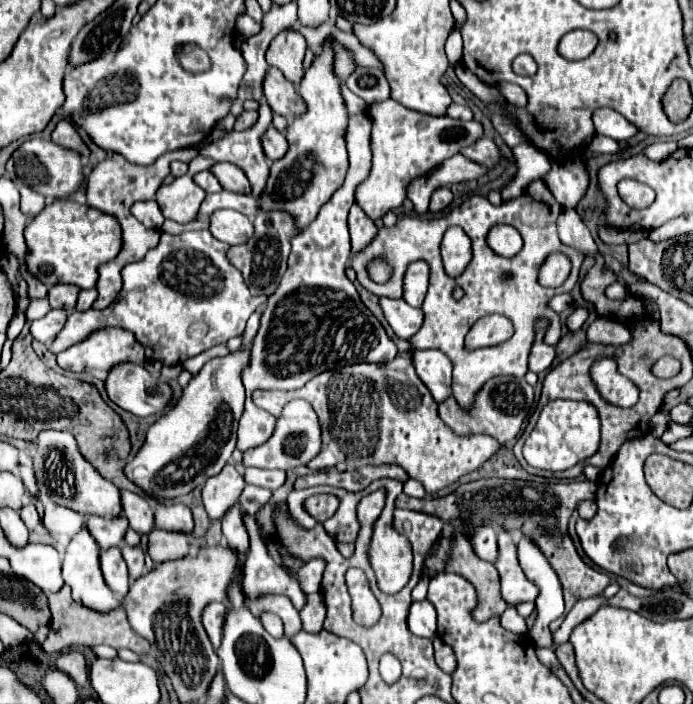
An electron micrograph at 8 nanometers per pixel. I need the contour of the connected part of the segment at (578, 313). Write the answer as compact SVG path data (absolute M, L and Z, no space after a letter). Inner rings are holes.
M587 306L577 308L577 310L567 318L567 326L569 326L569 330L579 330L579 328L583 326L583 322L589 318L589 314L591 314L591 308L587 308Z

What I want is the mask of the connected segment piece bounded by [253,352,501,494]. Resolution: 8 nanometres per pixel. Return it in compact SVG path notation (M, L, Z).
M401 352L395 356L393 362L387 364L353 364L345 366L343 370L335 372L323 372L309 380L303 388L293 390L293 392L283 392L283 390L257 390L253 392L253 402L271 412L273 416L279 416L283 406L293 400L293 398L303 398L309 400L319 416L321 430L323 430L323 448L319 456L315 456L309 462L311 470L323 470L331 468L339 462L345 462L351 470L363 468L363 466L373 466L373 464L397 464L401 466L413 480L421 482L427 494L435 494L449 484L457 482L461 476L477 470L483 466L499 448L501 444L493 440L491 436L485 434L471 434L471 436L457 436L445 424L439 420L437 414L437 404L425 384L419 380L413 368L411 352Z

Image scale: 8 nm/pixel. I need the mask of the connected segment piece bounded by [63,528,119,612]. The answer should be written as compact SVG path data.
M87 528L77 532L71 538L71 544L67 546L67 552L63 558L63 580L65 580L65 584L71 586L73 600L87 608L93 608L97 612L109 612L119 606L119 600L115 598L115 594L109 590L109 586L103 580L103 574L99 568L99 548L97 548L97 542L93 540L93 536L89 536Z

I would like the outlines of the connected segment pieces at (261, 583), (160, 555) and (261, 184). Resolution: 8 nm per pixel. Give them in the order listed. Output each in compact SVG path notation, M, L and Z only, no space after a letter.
M247 528L249 532L249 554L245 562L245 578L243 578L243 590L249 598L257 598L259 594L283 594L287 596L297 610L301 610L307 602L305 592L301 586L283 572L279 564L267 554L265 542L257 528Z
M155 528L155 532L149 534L149 544L149 556L155 564L165 560L177 560L189 552L189 534Z
M261 104L259 120L253 128L240 132L232 130L221 140L211 142L207 150L201 150L203 156L213 158L215 162L233 162L235 166L239 166L247 174L255 198L265 190L265 180L269 178L269 164L261 148L261 136L271 126L271 120L271 108L267 104Z

